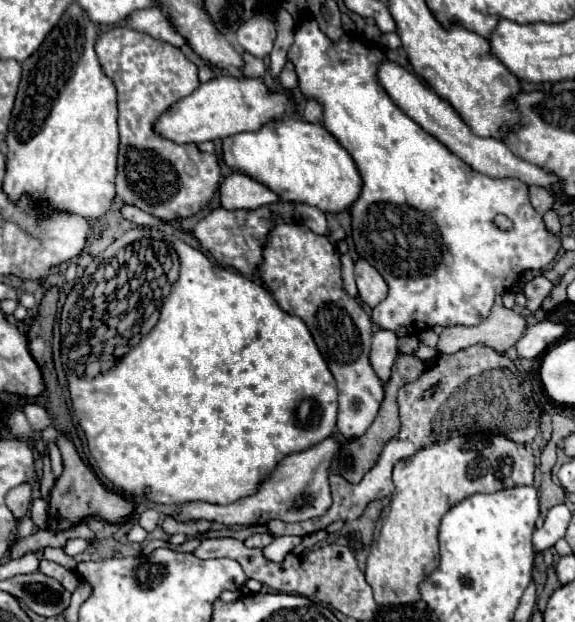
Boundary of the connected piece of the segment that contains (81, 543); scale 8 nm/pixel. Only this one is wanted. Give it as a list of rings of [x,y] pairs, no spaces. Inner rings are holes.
[[[75,538],[75,540],[69,540],[69,542],[67,542],[65,552],[67,552],[69,556],[77,556],[77,554],[85,552],[91,544],[93,544],[93,540],[79,540],[79,538]]]

